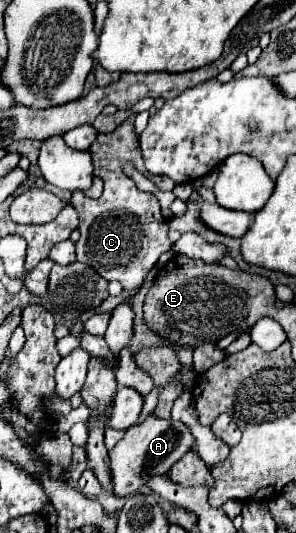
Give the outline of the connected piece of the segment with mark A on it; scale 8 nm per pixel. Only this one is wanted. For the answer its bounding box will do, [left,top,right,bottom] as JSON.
[109,414,195,498]

